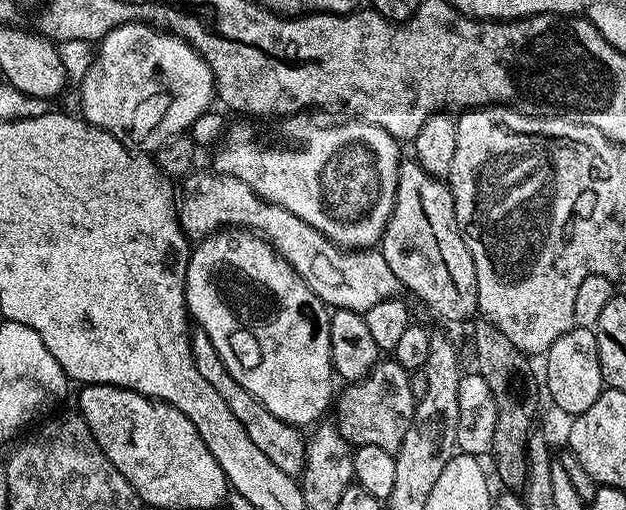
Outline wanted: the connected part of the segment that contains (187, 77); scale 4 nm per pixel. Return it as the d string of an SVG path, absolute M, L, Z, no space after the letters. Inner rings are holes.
M120 23L98 45L92 66L78 89L83 103L81 116L88 124L120 140L125 147L151 154L169 138L186 133L194 120L212 107L215 83L207 63L185 42L147 24L131 23L134 24Z

